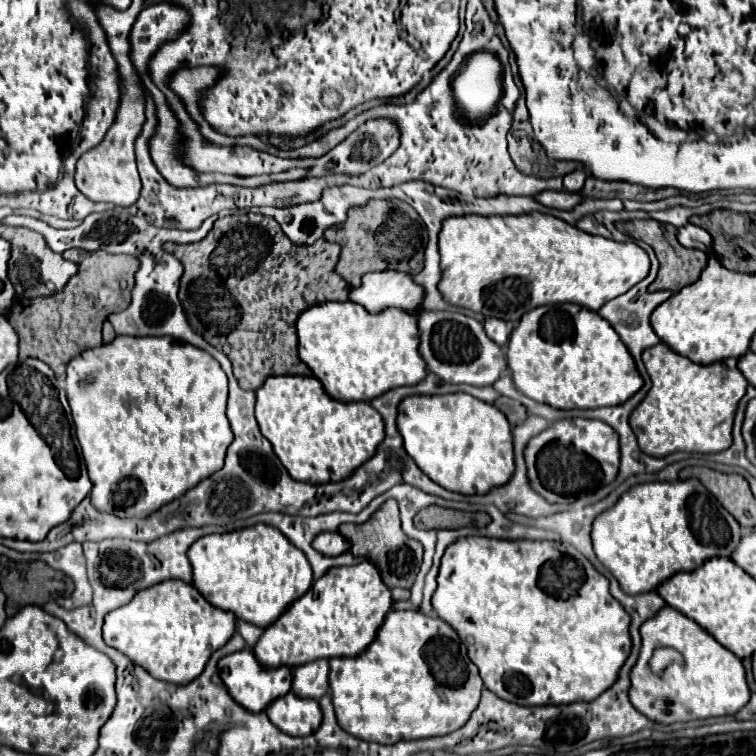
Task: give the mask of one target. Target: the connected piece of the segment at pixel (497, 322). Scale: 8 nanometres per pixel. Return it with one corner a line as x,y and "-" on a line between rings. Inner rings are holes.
486,318
484,330
486,330
490,340
494,340
500,346
504,346
508,342
512,330
514,330
514,324
506,322
506,320
500,320
500,318

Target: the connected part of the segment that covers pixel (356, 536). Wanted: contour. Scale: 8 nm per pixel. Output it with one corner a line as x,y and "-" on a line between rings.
386,500
378,512
372,514
372,518
364,524
342,524
338,532
350,542
350,552
354,556
362,556
372,560
372,564
378,568
384,584
388,588
412,588
416,574
422,564
422,544
408,538
400,528
400,516
398,516
398,502

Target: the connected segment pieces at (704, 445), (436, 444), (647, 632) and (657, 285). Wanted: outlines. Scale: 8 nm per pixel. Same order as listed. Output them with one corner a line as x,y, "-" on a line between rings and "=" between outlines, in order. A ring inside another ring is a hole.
666,344
648,348
642,360
652,388
630,416
630,426
640,448
650,456
668,456
672,452
716,454
730,448
734,412
748,386
736,360
728,358
704,366
676,354
=
456,392
444,396
404,398
398,408
398,430
404,438
404,448
414,458
416,466
450,492
488,494
492,488
506,484
514,474
514,444
508,418
494,404
482,402
470,394
=
664,606
654,618
646,620
640,628
642,648
636,666
630,672
630,702
638,712
648,716
658,724
690,722
712,716
736,714
750,700
750,690
746,684
746,670
738,656
722,648
702,626
684,616
682,612
-
658,648
674,648
682,654
682,666
668,666
662,676
650,670
650,658
-
726,712
726,714
708,714
=
634,220
634,222
616,224
616,228
622,230
622,232
626,232
628,236
632,236
636,240
642,240
642,242
650,244
654,248
656,258
660,262
660,272
658,272
658,278
650,284
650,288
648,288
650,292
656,292
656,290
678,292
684,286
688,286
688,284
692,284
692,282
696,282
700,278
700,272
704,270
708,256
702,250
688,250
682,244
678,244
678,238
676,238
678,228
676,226
660,224
656,220

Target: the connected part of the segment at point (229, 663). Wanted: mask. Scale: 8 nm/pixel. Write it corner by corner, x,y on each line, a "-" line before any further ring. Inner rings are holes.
240,650
230,656
224,656
218,662
218,672
222,682
226,684
230,696
238,700
244,708
250,708
250,712
264,712
278,696
284,696
290,692
292,684
292,670
290,668
266,668
256,660
256,656
250,650

